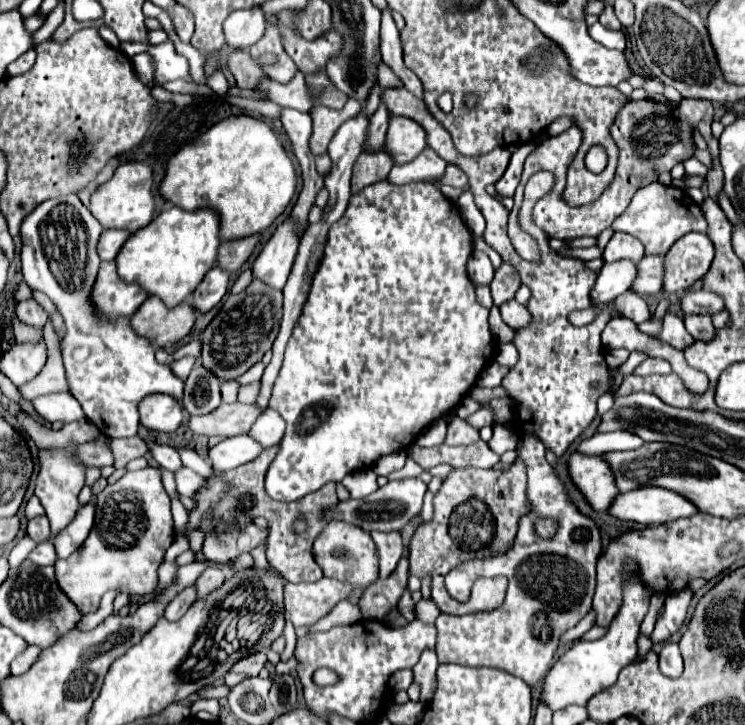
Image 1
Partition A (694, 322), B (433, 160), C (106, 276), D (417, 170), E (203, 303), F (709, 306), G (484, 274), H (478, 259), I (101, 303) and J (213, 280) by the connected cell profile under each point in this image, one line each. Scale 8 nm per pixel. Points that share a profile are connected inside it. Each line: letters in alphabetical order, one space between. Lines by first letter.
A
B D
C I
E J
F
G H

